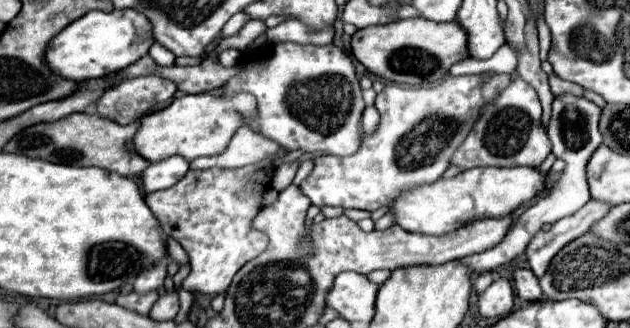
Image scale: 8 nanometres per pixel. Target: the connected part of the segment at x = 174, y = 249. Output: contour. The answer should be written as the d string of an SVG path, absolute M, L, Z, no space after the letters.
M165 238L165 246L167 246L167 254L169 254L175 262L179 262L179 264L187 264L187 262L189 262L185 250L181 248L181 244L179 244L175 238Z

